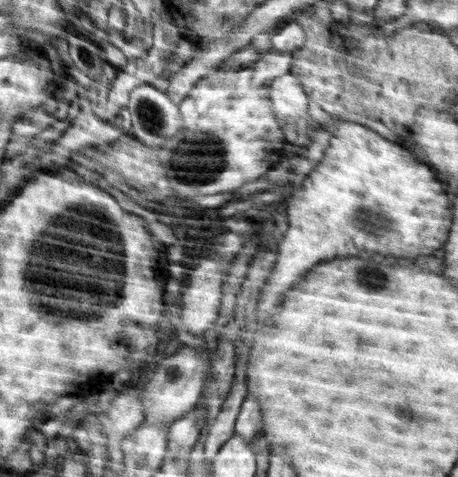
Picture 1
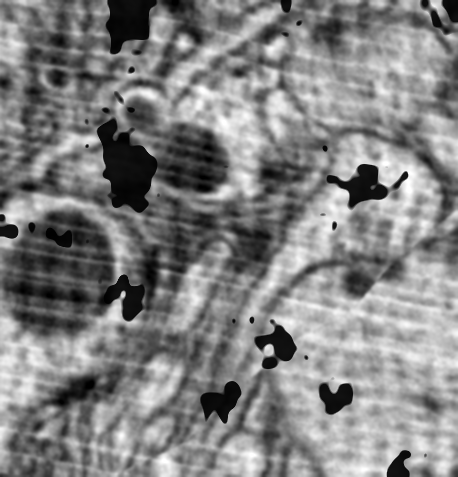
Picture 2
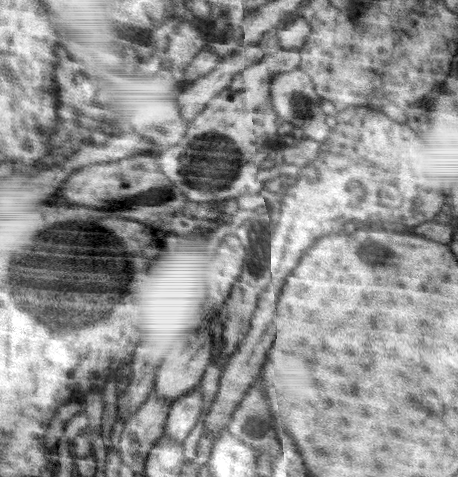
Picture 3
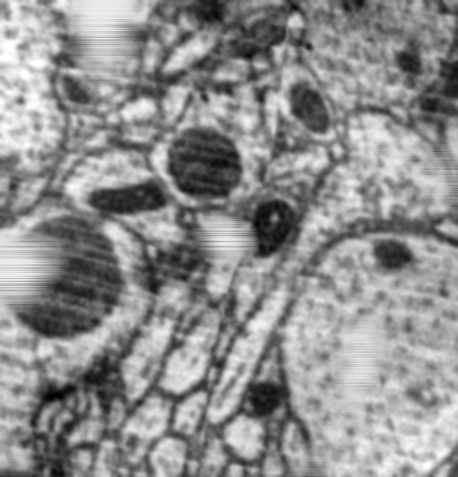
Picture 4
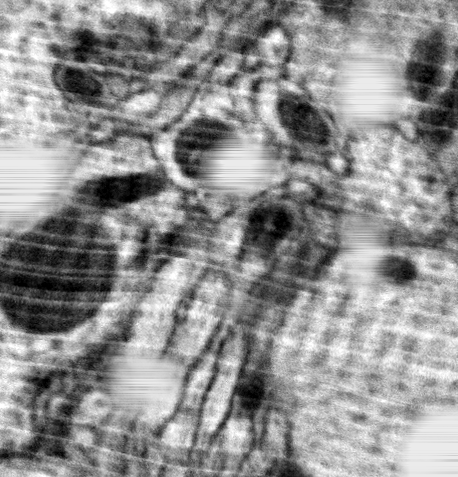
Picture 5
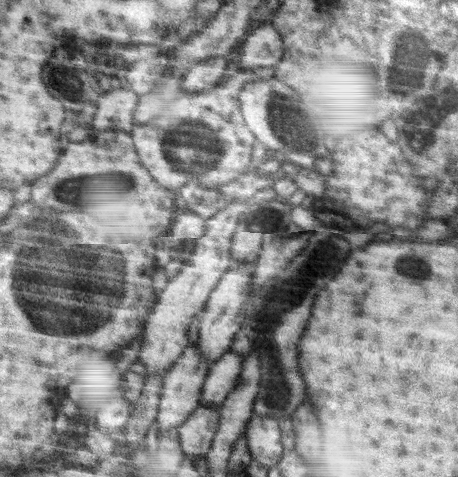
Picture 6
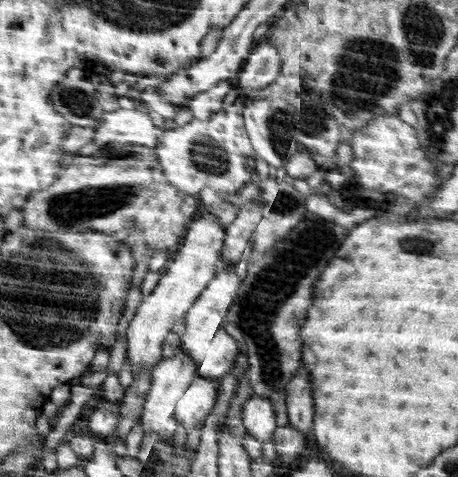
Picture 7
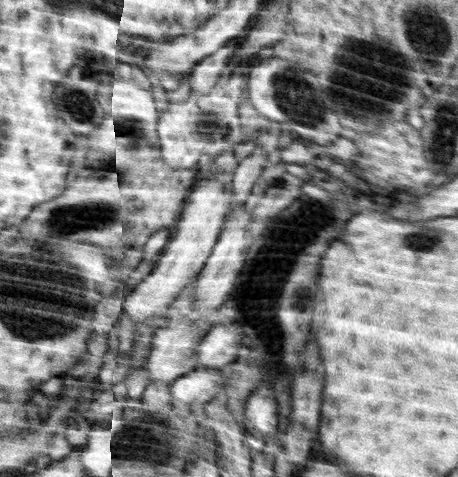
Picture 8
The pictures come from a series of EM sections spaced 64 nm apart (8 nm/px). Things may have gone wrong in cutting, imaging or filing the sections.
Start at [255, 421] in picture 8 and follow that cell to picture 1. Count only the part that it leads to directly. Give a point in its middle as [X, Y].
[234, 465]

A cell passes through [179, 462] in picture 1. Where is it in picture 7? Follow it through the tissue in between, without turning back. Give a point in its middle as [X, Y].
[193, 404]

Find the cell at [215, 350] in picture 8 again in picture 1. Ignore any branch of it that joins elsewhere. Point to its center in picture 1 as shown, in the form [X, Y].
[183, 437]

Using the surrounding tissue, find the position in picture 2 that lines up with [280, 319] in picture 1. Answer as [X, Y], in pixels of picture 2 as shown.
[265, 323]

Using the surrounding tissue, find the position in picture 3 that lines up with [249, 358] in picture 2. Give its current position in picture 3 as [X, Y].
[265, 359]

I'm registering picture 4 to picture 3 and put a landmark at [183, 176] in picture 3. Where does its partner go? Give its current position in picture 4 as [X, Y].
[176, 177]

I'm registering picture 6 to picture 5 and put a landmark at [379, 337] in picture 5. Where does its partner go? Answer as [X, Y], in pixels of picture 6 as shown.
[397, 338]

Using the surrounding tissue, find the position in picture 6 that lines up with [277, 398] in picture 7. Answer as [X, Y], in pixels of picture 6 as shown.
[285, 415]

